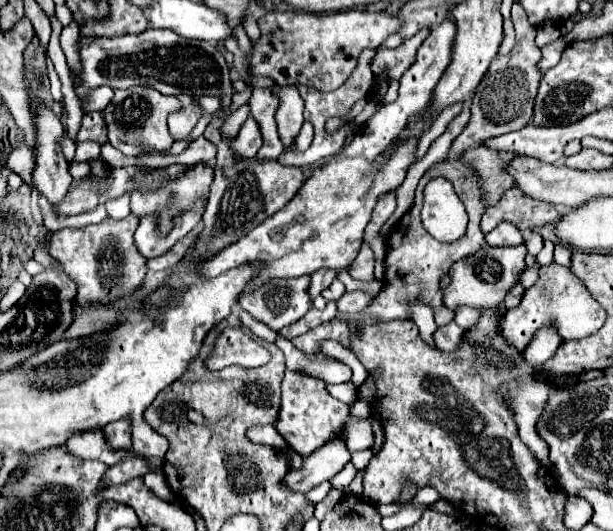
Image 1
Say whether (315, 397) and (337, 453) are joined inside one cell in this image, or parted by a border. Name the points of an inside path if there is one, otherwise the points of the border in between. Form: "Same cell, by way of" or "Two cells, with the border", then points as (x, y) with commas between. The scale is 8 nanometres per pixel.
Two cells, with the border (302, 456), (313, 454), (313, 451), (322, 447), (322, 444), (338, 438), (344, 440), (350, 454), (352, 454)

